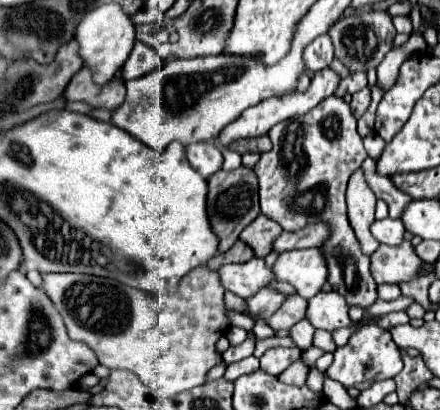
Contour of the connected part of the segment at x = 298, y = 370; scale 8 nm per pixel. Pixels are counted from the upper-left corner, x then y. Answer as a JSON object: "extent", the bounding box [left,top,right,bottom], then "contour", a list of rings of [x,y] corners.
{"extent":[279,360,309,386],"contour":[[[297,360],[285,374],[279,376],[279,380],[287,382],[287,384],[295,384],[295,386],[305,386],[307,374],[309,374],[309,366],[303,364],[301,360]]]}

